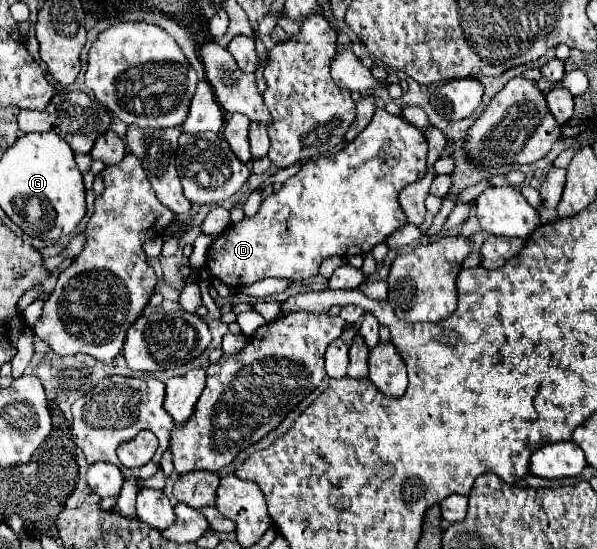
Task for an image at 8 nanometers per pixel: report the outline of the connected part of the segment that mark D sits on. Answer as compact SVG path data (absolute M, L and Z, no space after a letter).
M376 109L368 127L336 155L306 161L300 171L290 177L278 191L268 195L256 217L224 229L212 243L206 257L206 269L230 287L252 285L266 277L280 277L288 281L304 281L318 275L320 263L332 255L364 255L372 247L384 243L394 231L402 229L408 219L398 203L398 193L424 177L426 173L428 141L422 129L414 127L400 115L390 115L386 109Z

